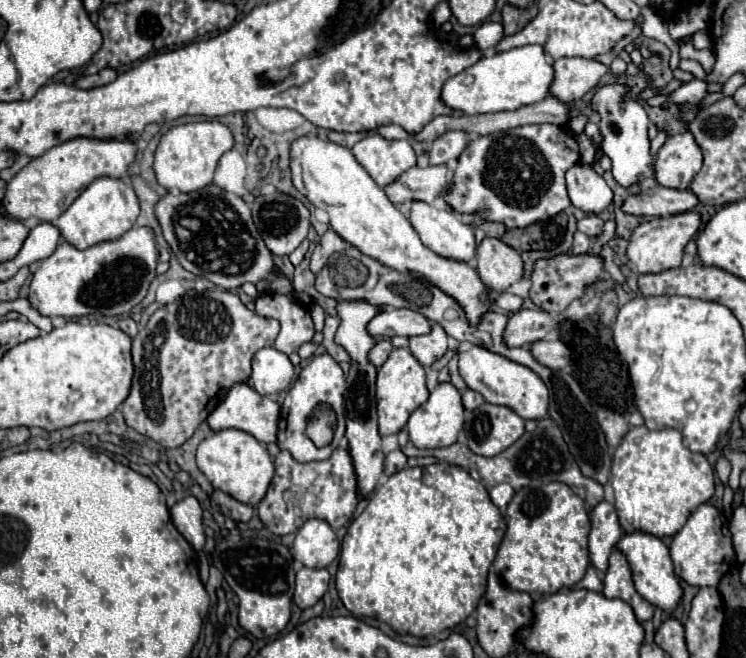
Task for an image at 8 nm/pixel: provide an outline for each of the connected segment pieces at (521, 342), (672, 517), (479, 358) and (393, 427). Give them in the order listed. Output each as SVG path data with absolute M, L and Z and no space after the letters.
M518 310L510 314L502 338L508 348L526 348L532 342L542 340L556 326L558 322L544 310Z
M646 426L630 428L616 448L610 482L624 532L646 532L656 538L674 536L688 516L714 496L714 470L710 462L706 456L690 452L682 444L682 434L674 428L652 432Z
M472 346L468 352L458 354L460 376L468 388L480 392L486 402L512 406L524 420L542 420L548 414L548 388L542 378L530 368L512 362L496 352L490 352L484 346Z
M394 348L386 364L378 370L376 380L376 402L378 402L378 432L380 436L398 434L410 414L420 408L428 400L428 388L426 388L426 374L422 364L410 354L408 348Z

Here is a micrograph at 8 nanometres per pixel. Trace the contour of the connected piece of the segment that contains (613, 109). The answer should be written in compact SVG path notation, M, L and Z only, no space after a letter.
M608 84L598 88L592 106L600 116L600 132L604 136L602 152L612 160L612 174L616 182L624 188L632 184L640 184L646 178L654 178L654 158L650 154L650 138L648 138L648 116L644 106L638 100L626 98L630 92L624 84Z

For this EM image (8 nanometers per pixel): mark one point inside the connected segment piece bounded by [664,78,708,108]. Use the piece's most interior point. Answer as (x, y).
(691, 93)

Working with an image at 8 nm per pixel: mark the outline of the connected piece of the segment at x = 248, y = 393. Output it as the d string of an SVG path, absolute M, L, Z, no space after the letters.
M236 384L234 388L230 388L230 392L226 394L224 402L208 416L208 426L212 430L226 430L226 428L238 428L244 430L248 434L252 434L258 442L276 442L276 432L278 432L278 414L280 414L280 406L278 402L260 396L252 386L248 384Z

